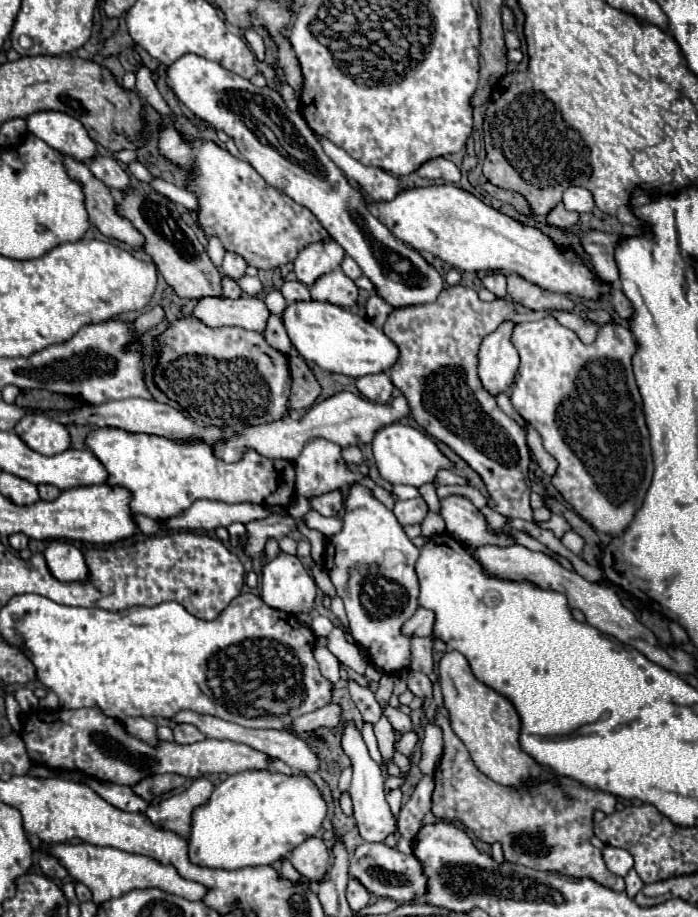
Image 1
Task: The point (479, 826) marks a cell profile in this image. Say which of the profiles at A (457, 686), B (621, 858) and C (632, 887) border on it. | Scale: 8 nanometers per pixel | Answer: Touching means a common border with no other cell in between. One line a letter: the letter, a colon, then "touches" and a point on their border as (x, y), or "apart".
A: touches (475, 764)
B: touches (608, 868)
C: touches (624, 884)

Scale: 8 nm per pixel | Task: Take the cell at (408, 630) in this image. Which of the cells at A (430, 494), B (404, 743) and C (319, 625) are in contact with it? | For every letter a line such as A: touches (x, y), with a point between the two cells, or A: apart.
A: apart
B: apart
C: apart

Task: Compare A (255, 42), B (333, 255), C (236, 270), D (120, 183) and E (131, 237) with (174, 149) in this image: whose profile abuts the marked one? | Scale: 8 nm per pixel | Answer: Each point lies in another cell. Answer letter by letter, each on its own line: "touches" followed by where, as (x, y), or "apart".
A: apart
B: touches (308, 246)
C: touches (240, 256)
D: apart
E: apart

